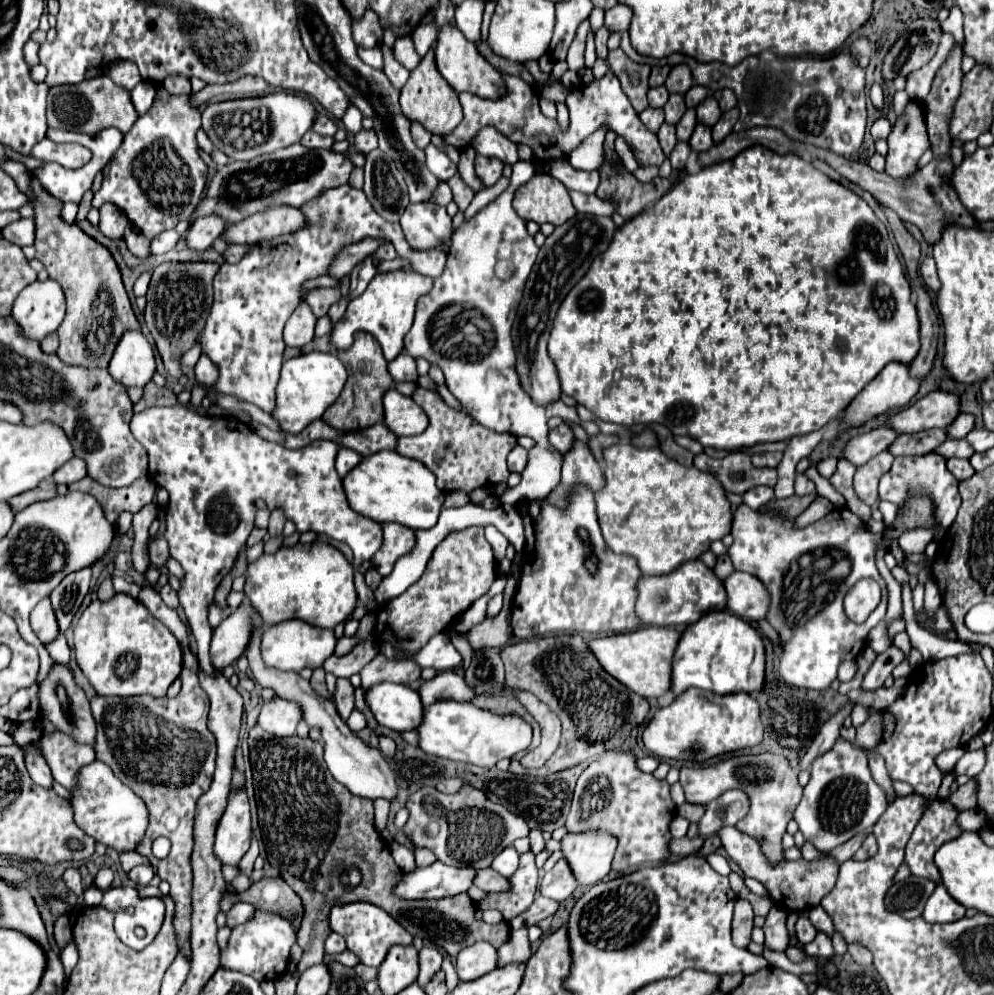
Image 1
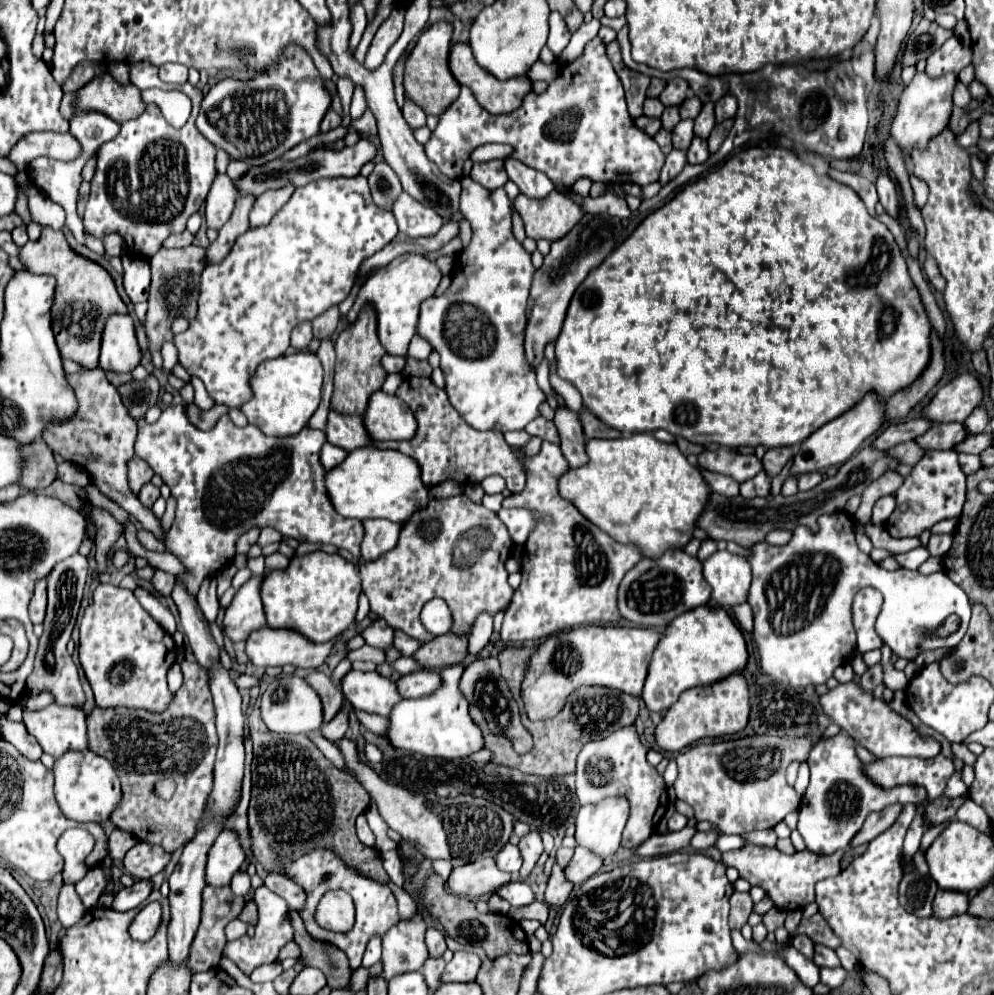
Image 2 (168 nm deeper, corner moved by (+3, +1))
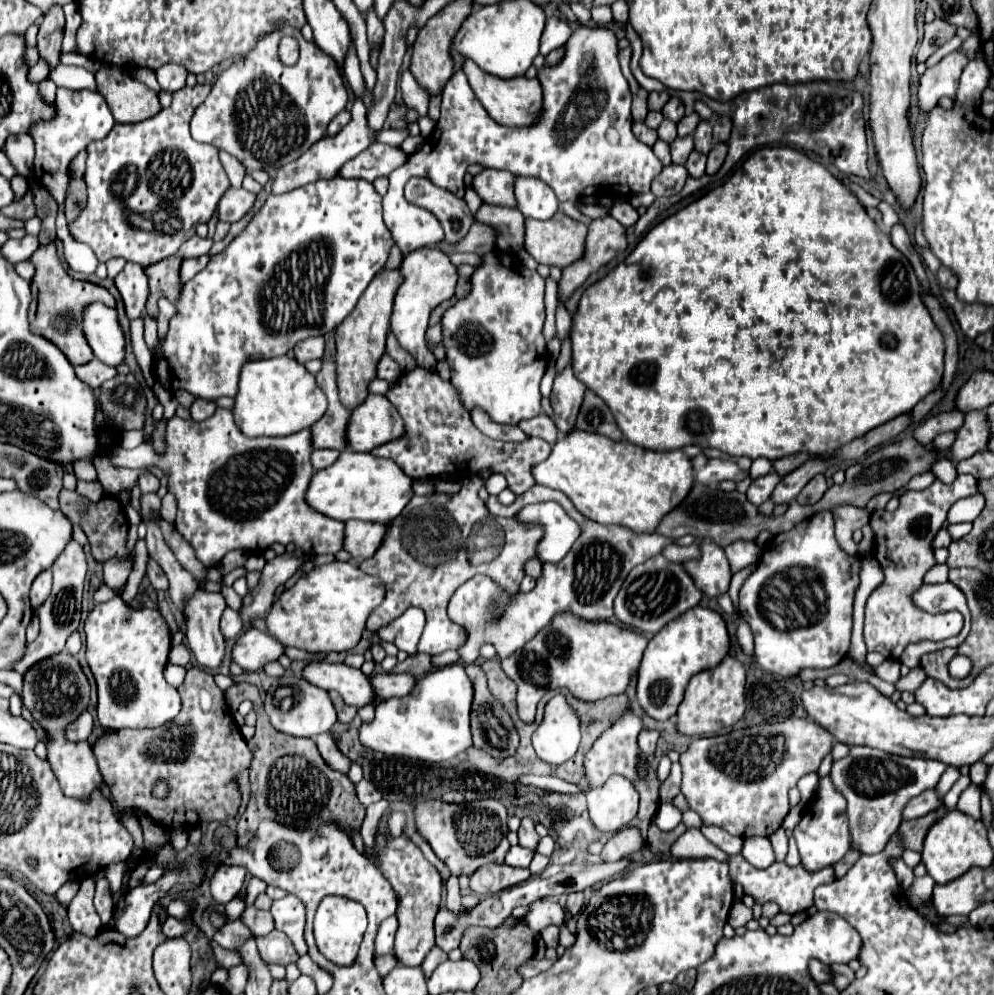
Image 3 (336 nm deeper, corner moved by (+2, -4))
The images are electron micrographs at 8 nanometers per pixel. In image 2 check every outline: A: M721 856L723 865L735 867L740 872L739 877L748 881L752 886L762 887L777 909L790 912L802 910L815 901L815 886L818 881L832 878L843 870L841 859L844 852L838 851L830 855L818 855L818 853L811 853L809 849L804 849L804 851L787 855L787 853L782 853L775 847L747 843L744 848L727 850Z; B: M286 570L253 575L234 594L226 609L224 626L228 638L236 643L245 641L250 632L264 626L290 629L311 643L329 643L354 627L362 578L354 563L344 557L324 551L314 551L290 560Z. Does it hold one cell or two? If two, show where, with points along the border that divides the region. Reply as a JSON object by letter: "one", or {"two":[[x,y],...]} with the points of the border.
{"A":"one","B":{"two":[[265,574],[260,585],[260,597],[267,625]]}}

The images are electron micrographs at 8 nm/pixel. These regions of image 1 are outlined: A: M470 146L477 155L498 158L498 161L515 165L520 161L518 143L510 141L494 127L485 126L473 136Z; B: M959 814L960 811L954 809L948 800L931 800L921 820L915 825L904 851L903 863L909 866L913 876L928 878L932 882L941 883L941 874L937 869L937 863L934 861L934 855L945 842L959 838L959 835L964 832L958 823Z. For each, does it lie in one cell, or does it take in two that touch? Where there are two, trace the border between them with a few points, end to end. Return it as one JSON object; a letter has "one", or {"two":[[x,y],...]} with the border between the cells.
{"A":"one","B":"one"}

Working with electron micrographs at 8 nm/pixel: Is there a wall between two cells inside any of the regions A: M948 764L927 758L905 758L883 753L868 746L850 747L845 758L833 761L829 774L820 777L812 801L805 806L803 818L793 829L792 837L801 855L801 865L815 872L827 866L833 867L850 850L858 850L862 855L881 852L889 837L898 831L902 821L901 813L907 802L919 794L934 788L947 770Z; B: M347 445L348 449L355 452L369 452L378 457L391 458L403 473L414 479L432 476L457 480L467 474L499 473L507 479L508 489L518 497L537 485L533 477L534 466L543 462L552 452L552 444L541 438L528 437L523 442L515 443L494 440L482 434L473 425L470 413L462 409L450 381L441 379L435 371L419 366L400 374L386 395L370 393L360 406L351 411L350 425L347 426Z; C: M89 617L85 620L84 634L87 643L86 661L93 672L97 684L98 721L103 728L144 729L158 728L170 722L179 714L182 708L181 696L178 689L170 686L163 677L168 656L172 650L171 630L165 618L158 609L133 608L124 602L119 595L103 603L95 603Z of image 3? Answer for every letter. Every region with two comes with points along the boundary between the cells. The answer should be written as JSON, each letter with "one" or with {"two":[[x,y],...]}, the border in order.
{"A":{"two":[[830,772],[831,780],[846,800],[847,822],[852,849]]},"B":{"two":[[386,395],[391,405],[402,417],[405,432],[397,439],[377,445],[372,452]]},"C":"one"}

